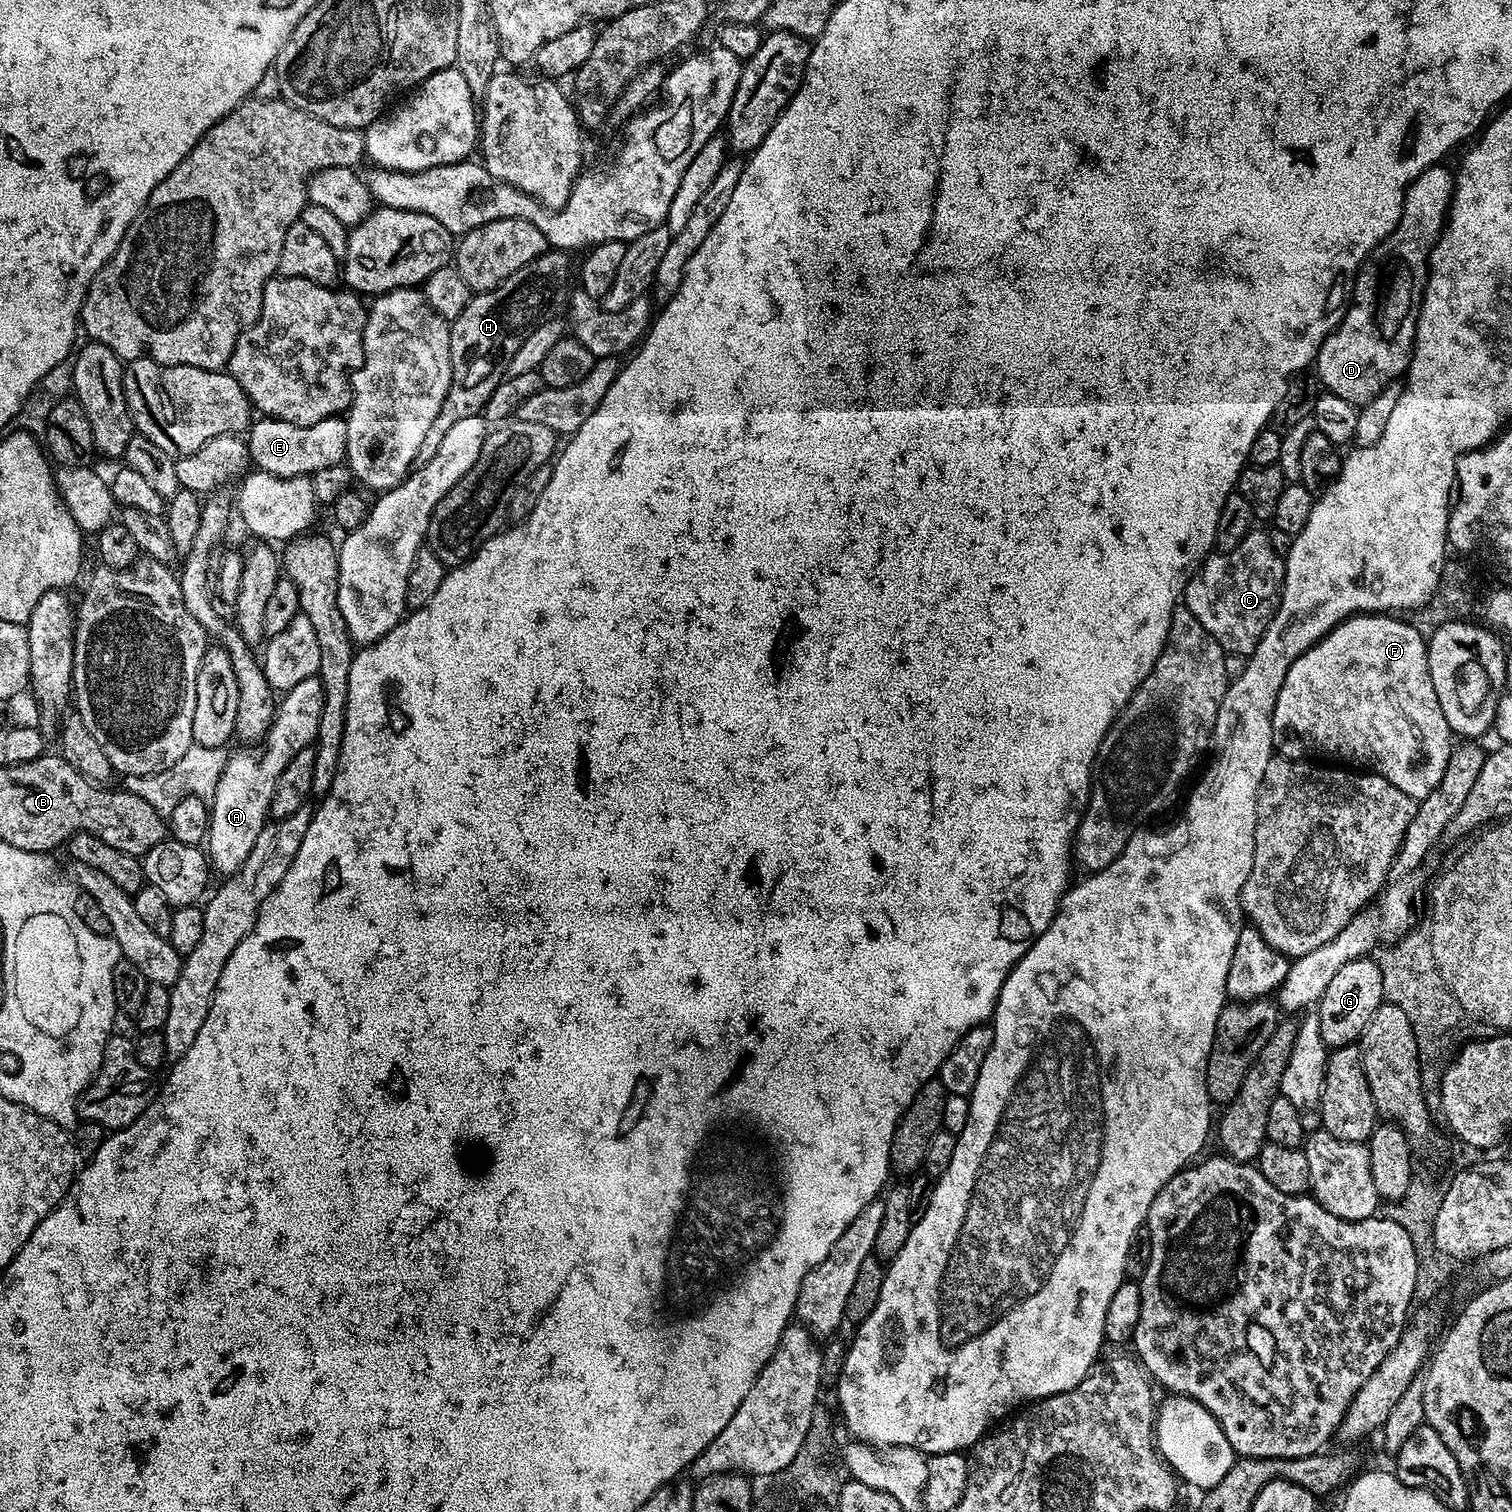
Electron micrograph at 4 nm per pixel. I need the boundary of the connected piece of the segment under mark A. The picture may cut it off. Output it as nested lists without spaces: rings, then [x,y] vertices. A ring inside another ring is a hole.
[[[319,675],[298,682],[298,686],[283,693],[277,703],[276,714],[262,741],[264,749],[255,752],[252,749],[255,747],[244,746],[241,752],[233,751],[229,755],[210,801],[206,855],[213,873],[221,872],[224,878],[232,876],[239,872],[242,862],[246,862],[246,854],[254,850],[258,834],[262,834],[270,820],[269,808],[274,798],[275,780],[300,750],[313,747],[318,732],[318,718],[322,718],[323,701]]]

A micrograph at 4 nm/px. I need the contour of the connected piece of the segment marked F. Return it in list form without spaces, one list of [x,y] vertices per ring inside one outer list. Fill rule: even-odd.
[[[1357,614],[1349,616],[1336,625],[1328,635],[1321,638],[1313,648],[1308,648],[1290,666],[1286,678],[1282,682],[1282,690],[1278,690],[1278,702],[1274,706],[1274,718],[1272,719],[1272,742],[1278,749],[1279,755],[1287,756],[1289,760],[1308,760],[1325,756],[1325,761],[1339,762],[1344,766],[1355,766],[1360,770],[1371,770],[1375,775],[1386,778],[1398,790],[1404,794],[1410,794],[1417,802],[1425,800],[1442,782],[1442,774],[1452,757],[1454,747],[1454,733],[1452,727],[1446,722],[1446,714],[1442,714],[1442,706],[1438,706],[1438,694],[1434,694],[1434,682],[1430,682],[1430,670],[1428,669],[1428,646],[1425,638],[1414,630],[1396,614]]]

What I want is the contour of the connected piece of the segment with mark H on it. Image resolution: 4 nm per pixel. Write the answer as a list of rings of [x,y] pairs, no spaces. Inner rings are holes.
[[[564,250],[543,252],[534,258],[534,262],[510,274],[510,278],[494,290],[475,293],[468,301],[466,310],[451,321],[448,333],[452,381],[442,402],[442,410],[438,410],[438,418],[434,418],[434,426],[430,426],[426,433],[426,442],[422,442],[421,461],[434,458],[438,442],[442,442],[442,434],[448,433],[454,422],[483,413],[490,394],[494,394],[494,386],[498,386],[505,375],[506,361],[512,357],[514,350],[522,346],[533,328],[555,313],[552,312],[555,308],[563,306],[568,296],[568,276],[564,273],[568,268],[568,256],[569,253]]]

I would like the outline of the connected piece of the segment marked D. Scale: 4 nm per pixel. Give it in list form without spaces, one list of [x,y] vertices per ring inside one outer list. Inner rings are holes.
[[[1437,166],[1426,169],[1422,174],[1418,174],[1418,178],[1414,178],[1414,182],[1404,192],[1404,209],[1400,215],[1400,221],[1382,243],[1372,252],[1372,255],[1365,260],[1360,267],[1360,271],[1356,273],[1356,282],[1352,285],[1352,298],[1348,306],[1347,312],[1344,313],[1342,322],[1332,333],[1326,338],[1326,342],[1322,342],[1320,353],[1314,361],[1314,372],[1318,377],[1319,383],[1323,385],[1327,391],[1344,398],[1346,402],[1350,402],[1355,406],[1363,406],[1371,402],[1377,394],[1392,380],[1400,380],[1408,371],[1408,364],[1412,361],[1412,343],[1416,340],[1416,320],[1420,316],[1420,304],[1424,300],[1424,288],[1428,285],[1428,258],[1432,254],[1432,248],[1440,239],[1440,234],[1444,230],[1444,225],[1448,219],[1448,209],[1452,206],[1452,195],[1456,189],[1456,177],[1453,169],[1444,168],[1445,166]]]

